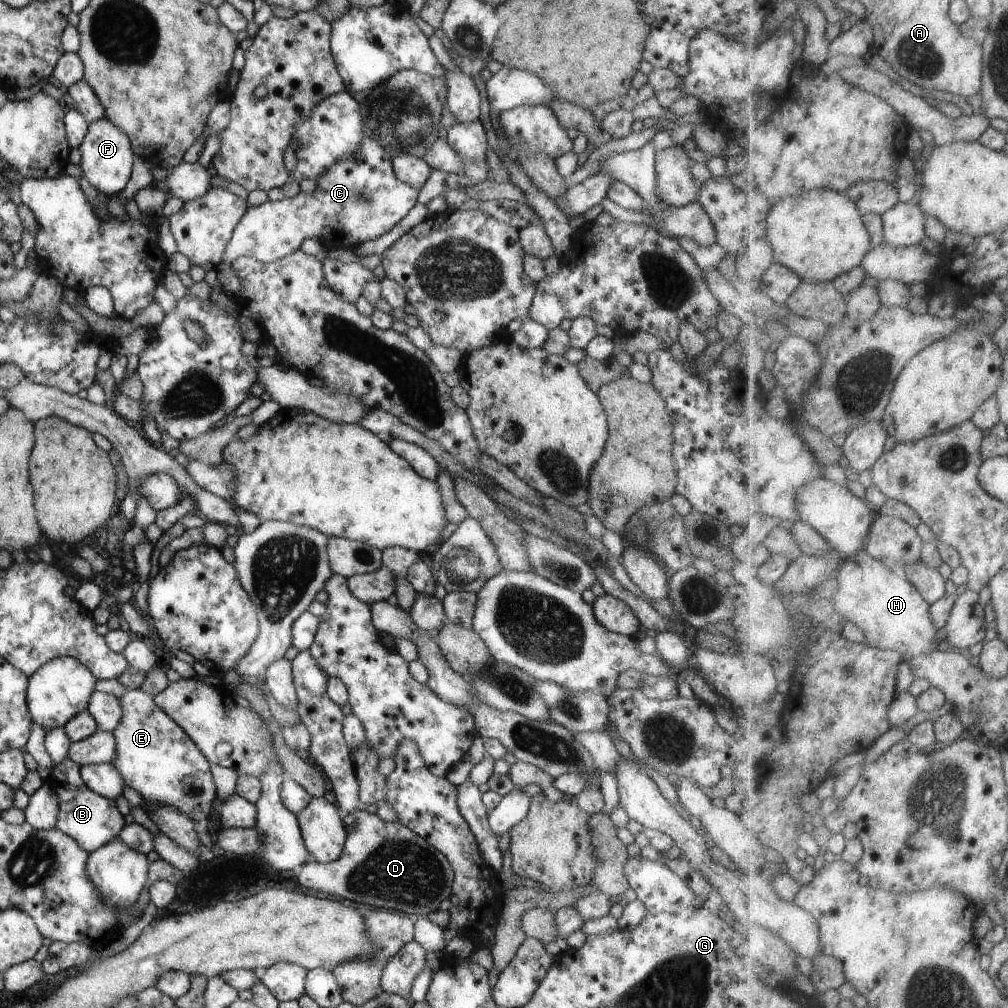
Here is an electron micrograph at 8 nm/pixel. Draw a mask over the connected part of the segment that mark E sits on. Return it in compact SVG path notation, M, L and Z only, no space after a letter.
M140 687L129 689L119 698L123 715L120 724L113 735L116 743L116 754L113 765L122 775L125 785L132 786L143 799L173 806L181 810L193 822L208 823L212 816L213 804L216 803L217 793L214 779L210 773L212 763L202 754L194 741L178 724L154 702L154 697L146 694Z

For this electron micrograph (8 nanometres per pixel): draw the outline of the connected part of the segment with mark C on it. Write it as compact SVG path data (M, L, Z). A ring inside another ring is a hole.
M364 137L356 152L337 160L320 177L315 178L316 189L312 194L300 191L294 197L285 197L279 201L268 200L261 205L249 206L234 227L222 261L231 264L237 258L252 257L263 263L274 262L300 249L306 238L319 240L326 247L355 250L363 242L380 238L390 232L414 208L419 193L418 189L396 176L390 153L375 138Z

